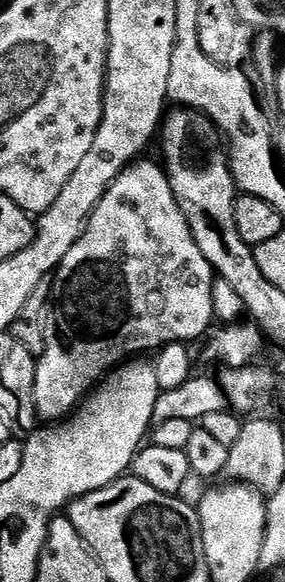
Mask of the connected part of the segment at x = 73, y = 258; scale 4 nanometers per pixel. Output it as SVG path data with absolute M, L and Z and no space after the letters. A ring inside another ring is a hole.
M138 159L118 175L111 183L111 187L103 195L103 199L95 207L95 211L89 217L88 223L80 239L67 251L61 264L55 270L52 278L53 292L51 294L51 313L53 309L53 325L46 324L43 329L43 341L45 337L45 350L36 358L37 374L33 384L33 405L37 408L38 418L45 423L57 423L68 418L84 402L87 394L104 378L113 372L118 365L136 358L144 349L160 350L163 345L176 345L178 343L193 343L196 337L204 338L210 332L209 324L214 324L213 282L215 274L211 263L203 259L203 251L195 243L191 231L187 227L187 219L171 191L171 183L165 177L164 168L160 164L155 165L146 159Z

